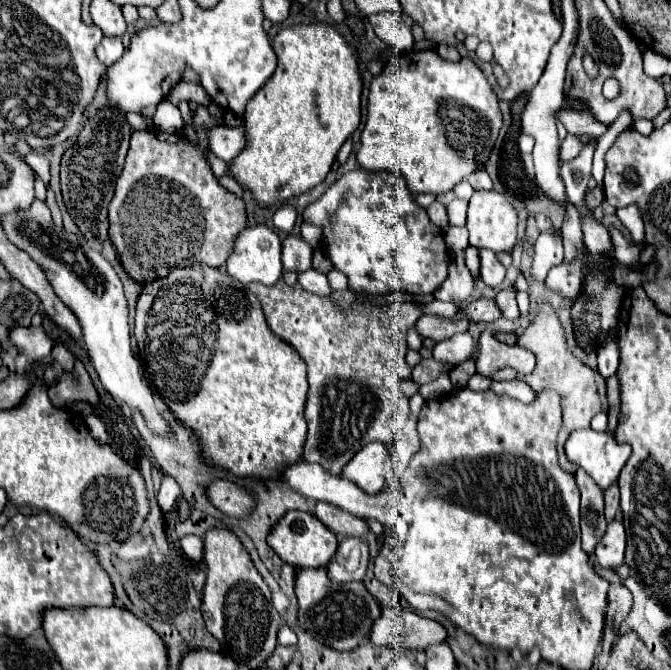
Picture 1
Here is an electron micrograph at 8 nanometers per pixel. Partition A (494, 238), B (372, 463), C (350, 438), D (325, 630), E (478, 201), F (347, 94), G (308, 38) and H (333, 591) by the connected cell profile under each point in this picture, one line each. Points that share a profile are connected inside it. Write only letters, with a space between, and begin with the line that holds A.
A E
B
C
D H
F G

